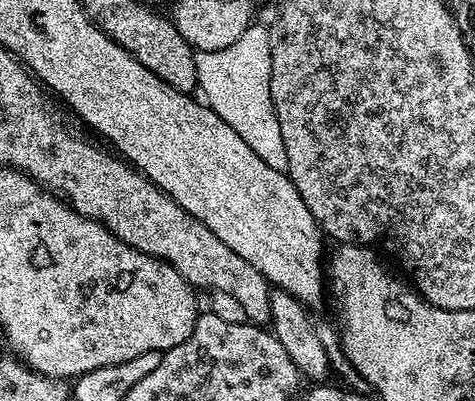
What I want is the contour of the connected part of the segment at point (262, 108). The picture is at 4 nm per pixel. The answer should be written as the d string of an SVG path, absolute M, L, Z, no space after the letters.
M251 25L249 30L228 48L216 52L201 52L196 57L198 90L207 106L233 128L236 136L268 164L268 168L285 171L288 151L284 149L284 136L280 136L280 120L274 111L270 95L270 73L272 72L272 48L270 30Z

